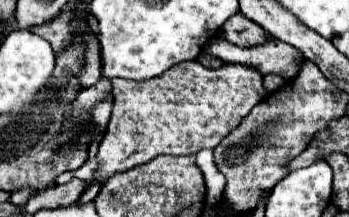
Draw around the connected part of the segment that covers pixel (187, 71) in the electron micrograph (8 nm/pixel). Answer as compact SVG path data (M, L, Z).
M197 60L191 62L179 62L179 66L173 66L171 70L163 72L157 78L135 82L135 80L123 80L115 78L113 84L113 114L109 120L109 126L105 130L105 136L99 144L99 170L95 172L95 178L107 180L115 172L125 172L129 168L135 168L139 164L145 164L153 160L159 154L173 154L173 156L185 156L185 154L197 154L203 148L217 148L219 142L239 126L239 122L251 112L251 108L265 98L265 86L263 76L257 70L251 70L247 66L239 64L223 64L221 68L205 68Z

